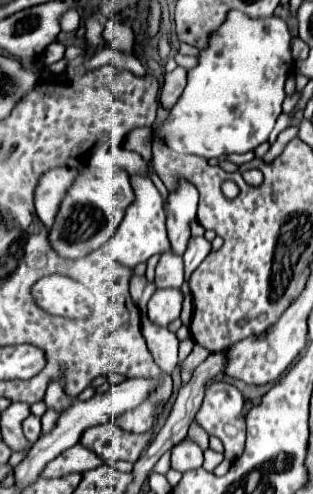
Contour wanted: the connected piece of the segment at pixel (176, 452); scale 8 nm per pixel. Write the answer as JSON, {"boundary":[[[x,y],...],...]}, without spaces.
{"boundary":[[[186,436],[180,444],[176,444],[172,448],[172,468],[174,470],[184,474],[188,470],[194,470],[194,468],[200,468],[201,466],[202,450],[190,436]]]}

